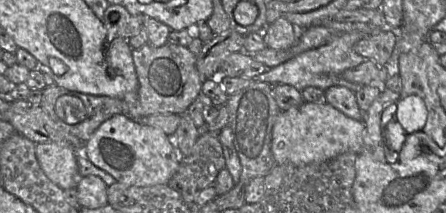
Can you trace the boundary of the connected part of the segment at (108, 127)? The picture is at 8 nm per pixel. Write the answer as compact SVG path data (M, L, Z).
M124 114L112 116L97 128L84 144L84 155L118 183L137 187L168 184L181 162L172 137L159 128L140 124Z

